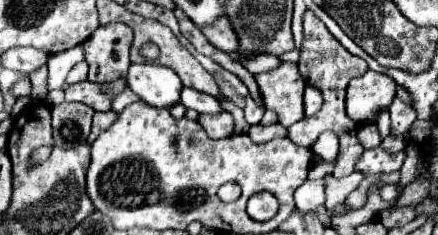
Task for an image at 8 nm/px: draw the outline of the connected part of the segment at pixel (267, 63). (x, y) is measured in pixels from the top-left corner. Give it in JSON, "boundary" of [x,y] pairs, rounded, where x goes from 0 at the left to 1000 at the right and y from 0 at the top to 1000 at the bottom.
{"boundary":[[[584,234],[584,243],[548,251],[548,268],[557,268],[557,277],[562,277],[580,319],[584,319],[584,311],[607,311],[607,302],[635,294],[639,251],[626,243],[626,234]]]}

